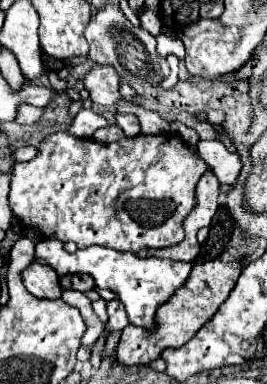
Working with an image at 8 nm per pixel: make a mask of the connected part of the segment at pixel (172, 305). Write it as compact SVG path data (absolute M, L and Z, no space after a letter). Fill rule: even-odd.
M215 259L215 261L195 263L185 285L177 289L175 295L157 309L153 331L147 331L145 327L135 327L135 325L127 325L123 329L121 341L117 345L117 363L123 367L149 365L161 357L163 349L169 349L169 347L175 349L175 347L185 345L217 313L221 303L229 297L231 289L235 287L239 275L241 275L239 261L221 263L219 259Z

